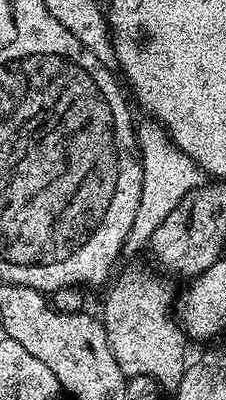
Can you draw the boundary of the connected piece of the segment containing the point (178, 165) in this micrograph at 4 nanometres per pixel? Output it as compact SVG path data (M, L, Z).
M144 120L138 126L138 150L142 155L144 179L142 196L138 200L138 212L134 212L134 224L124 241L123 253L132 254L140 245L151 239L152 233L170 216L170 212L196 186L201 185L202 171L189 154L183 154L170 141L165 129L155 120Z

